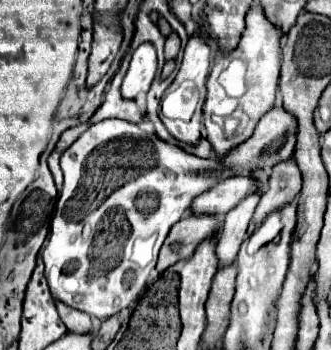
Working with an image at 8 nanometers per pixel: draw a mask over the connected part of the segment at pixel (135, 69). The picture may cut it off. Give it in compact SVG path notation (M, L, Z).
M143 43L133 53L131 65L129 65L123 85L121 85L121 97L123 99L137 99L139 95L147 93L151 81L155 79L155 73L157 73L155 47L151 43Z

